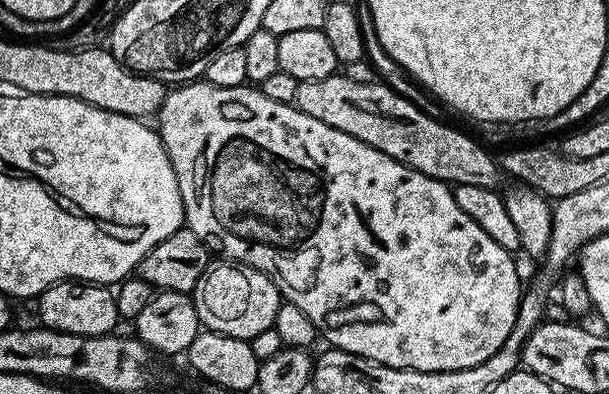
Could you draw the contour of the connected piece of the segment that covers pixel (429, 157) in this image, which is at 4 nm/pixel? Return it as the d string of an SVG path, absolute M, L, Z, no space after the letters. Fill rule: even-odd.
M336 73L317 81L299 83L294 104L307 116L317 118L331 128L349 133L349 137L357 137L357 141L393 157L401 165L412 167L415 171L425 173L434 179L440 179L445 184L481 185L492 189L500 186L498 184L499 179L501 180L500 164L496 156L494 159L486 151L488 148L478 138L470 139L465 132L458 131L457 128L450 127L449 124L442 123L441 120L434 119L431 115L426 115L417 104L410 103L405 96L398 95L393 88L386 87L382 81L362 83L353 81L346 74Z

